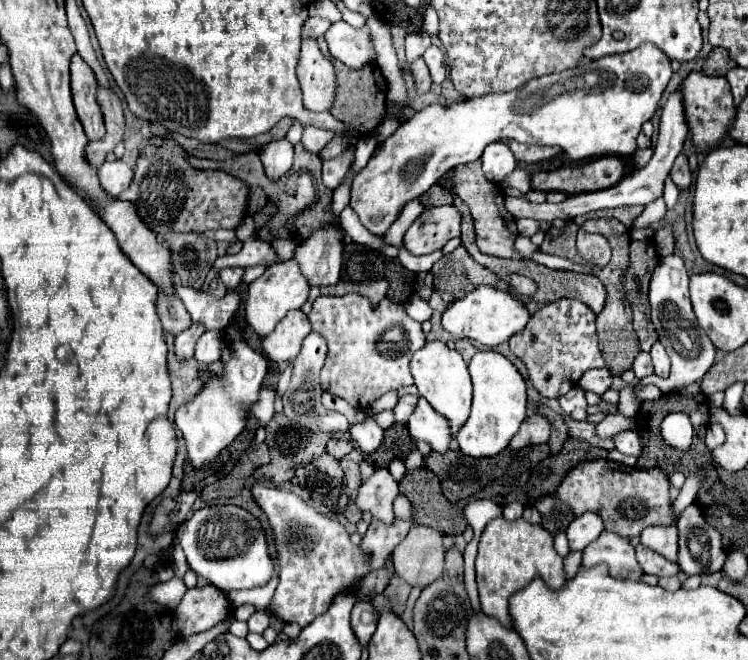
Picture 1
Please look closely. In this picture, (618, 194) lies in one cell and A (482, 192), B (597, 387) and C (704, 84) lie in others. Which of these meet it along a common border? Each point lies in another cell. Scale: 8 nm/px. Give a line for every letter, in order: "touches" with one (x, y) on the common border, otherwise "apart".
A: touches (506, 209)
B: apart
C: touches (684, 108)

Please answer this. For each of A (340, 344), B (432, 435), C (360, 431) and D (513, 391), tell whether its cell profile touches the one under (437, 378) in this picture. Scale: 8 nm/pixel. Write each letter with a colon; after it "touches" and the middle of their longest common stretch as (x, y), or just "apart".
A: touches (409, 362)
B: touches (439, 414)
C: apart
D: touches (471, 401)

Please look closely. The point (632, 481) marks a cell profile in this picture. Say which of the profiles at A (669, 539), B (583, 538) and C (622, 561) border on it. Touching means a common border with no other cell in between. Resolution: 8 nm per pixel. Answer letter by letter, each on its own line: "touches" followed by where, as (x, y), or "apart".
A: touches (657, 524)
B: touches (593, 511)
C: touches (616, 533)

